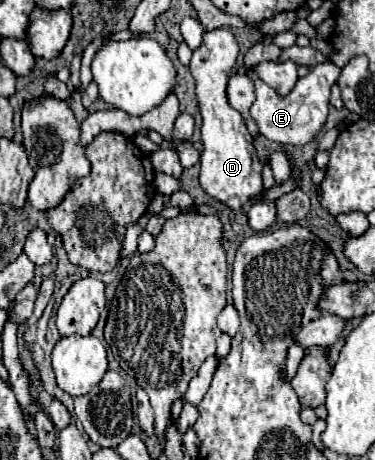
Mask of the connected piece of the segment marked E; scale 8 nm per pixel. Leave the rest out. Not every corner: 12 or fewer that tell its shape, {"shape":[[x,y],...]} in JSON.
{"shape":[[312,67],[286,97],[258,75],[250,115],[280,145],[306,145],[328,117],[340,69]]}

